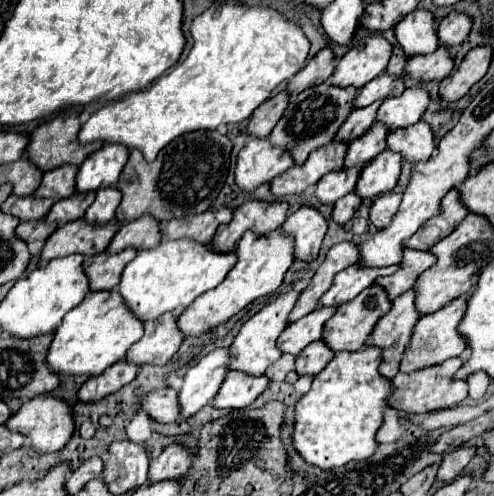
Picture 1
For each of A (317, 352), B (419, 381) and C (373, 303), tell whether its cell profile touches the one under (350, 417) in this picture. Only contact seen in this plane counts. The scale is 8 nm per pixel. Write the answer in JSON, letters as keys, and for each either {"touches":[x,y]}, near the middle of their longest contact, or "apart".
{"A":{"touches":[325,366]},"B":{"touches":[392,393]},"C":{"touches":[351,351]}}

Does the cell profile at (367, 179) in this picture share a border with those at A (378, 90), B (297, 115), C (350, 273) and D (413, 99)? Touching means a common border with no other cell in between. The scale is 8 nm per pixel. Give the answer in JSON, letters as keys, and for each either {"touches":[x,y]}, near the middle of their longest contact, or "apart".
{"A":"apart","B":"apart","C":"apart","D":"apart"}

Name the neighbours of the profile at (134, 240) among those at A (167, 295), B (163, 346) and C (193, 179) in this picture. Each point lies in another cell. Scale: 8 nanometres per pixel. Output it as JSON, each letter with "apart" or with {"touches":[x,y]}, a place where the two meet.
{"A":{"touches":[150,248]},"B":"apart","C":{"touches":[141,216]}}

